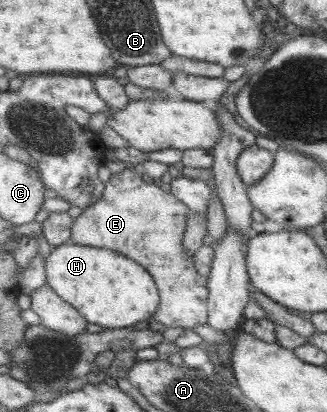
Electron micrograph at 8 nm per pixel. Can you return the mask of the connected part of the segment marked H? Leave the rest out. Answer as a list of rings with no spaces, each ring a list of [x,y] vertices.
[[[69,242],[51,249],[45,264],[48,285],[61,298],[66,299],[67,302],[77,308],[88,322],[98,324],[104,329],[133,328],[138,322],[151,320],[159,308],[161,295],[154,275],[146,267],[141,266],[134,259],[127,258],[127,255],[121,254],[117,250],[83,246]]]

